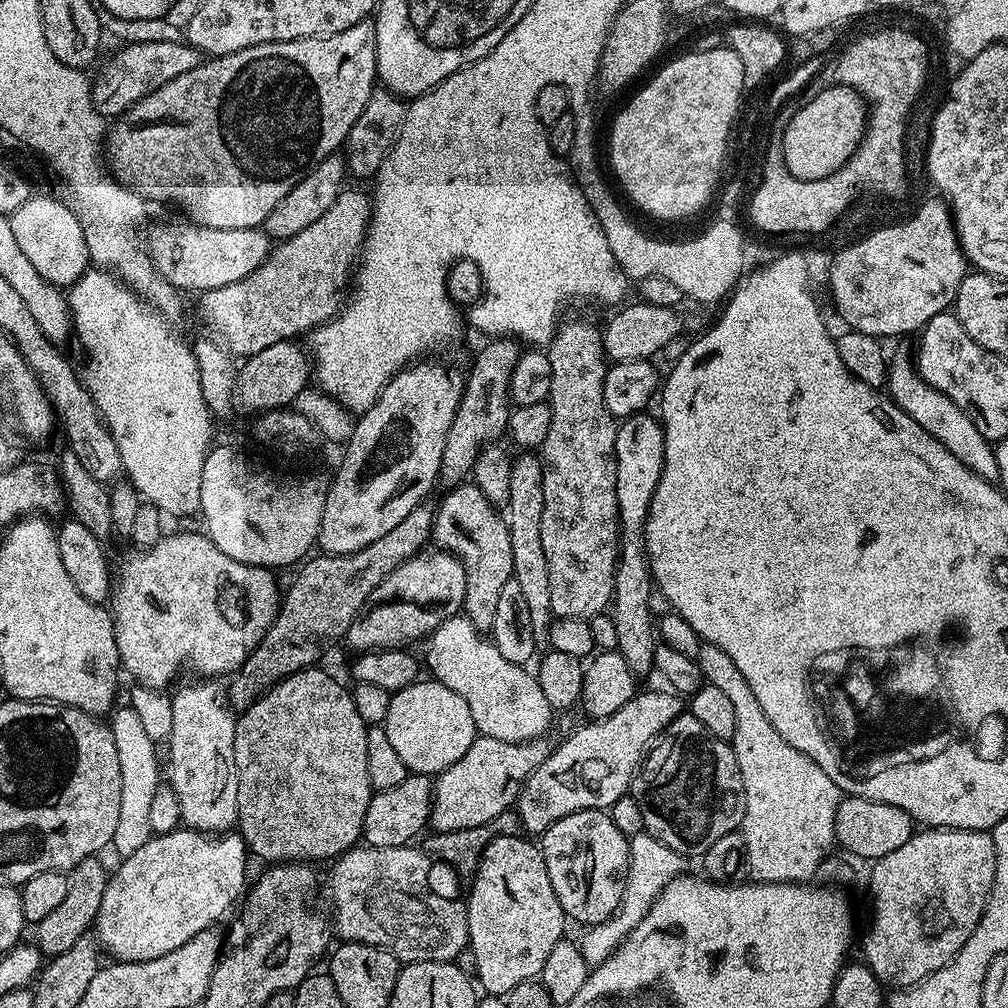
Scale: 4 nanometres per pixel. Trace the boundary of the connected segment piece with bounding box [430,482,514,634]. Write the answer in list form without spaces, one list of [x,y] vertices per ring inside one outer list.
[[[461,482],[449,487],[448,492],[440,500],[440,505],[435,505],[432,517],[431,543],[437,548],[442,548],[446,552],[451,552],[453,556],[459,558],[462,566],[466,570],[466,596],[464,598],[463,615],[471,620],[475,628],[488,634],[492,631],[494,622],[494,610],[498,610],[498,597],[502,595],[502,586],[512,579],[512,567],[514,558],[510,554],[510,534],[508,533],[508,522],[503,515],[498,513],[497,505],[492,504],[482,490],[471,482]]]

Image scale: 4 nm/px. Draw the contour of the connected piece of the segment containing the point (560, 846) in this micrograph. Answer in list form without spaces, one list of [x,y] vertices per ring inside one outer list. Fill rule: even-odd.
[[[598,808],[566,814],[566,818],[554,822],[542,833],[541,840],[544,841],[539,841],[538,847],[544,853],[550,886],[558,894],[565,917],[583,926],[610,919],[622,902],[630,862],[629,837],[614,826],[611,815]]]

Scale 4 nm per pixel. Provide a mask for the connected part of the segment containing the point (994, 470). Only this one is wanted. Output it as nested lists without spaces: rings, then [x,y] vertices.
[[[904,352],[891,353],[886,392],[903,412],[910,414],[910,418],[914,418],[914,422],[918,422],[918,426],[926,430],[926,434],[934,434],[934,438],[938,438],[938,442],[942,442],[942,446],[946,446],[946,450],[950,450],[950,454],[954,454],[954,458],[962,462],[962,466],[970,466],[970,470],[974,470],[974,474],[982,478],[999,481],[1000,471],[993,441],[987,440],[978,426],[974,426],[972,419],[962,414],[962,410],[958,410],[958,406],[954,406],[954,402],[950,402],[950,398],[942,394],[942,390],[934,390],[934,386],[920,377],[916,361],[909,353],[908,356]]]

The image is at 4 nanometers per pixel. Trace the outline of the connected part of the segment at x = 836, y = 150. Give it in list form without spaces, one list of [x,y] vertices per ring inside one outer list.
[[[833,83],[822,90],[822,94],[807,102],[802,110],[798,110],[798,114],[790,119],[790,124],[782,133],[782,159],[790,174],[803,180],[817,180],[837,172],[856,153],[857,146],[864,140],[868,113],[864,97],[853,88]]]

